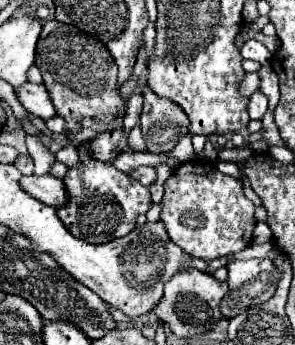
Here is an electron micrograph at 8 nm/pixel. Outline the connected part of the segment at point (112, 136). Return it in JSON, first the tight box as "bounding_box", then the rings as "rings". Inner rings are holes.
{"bounding_box":[88,130,122,162],"rings":[[[106,130],[102,134],[98,134],[96,138],[88,140],[88,152],[92,152],[92,156],[96,156],[96,160],[102,160],[102,162],[112,162],[116,158],[116,144],[118,140],[122,138],[122,130]]]}

